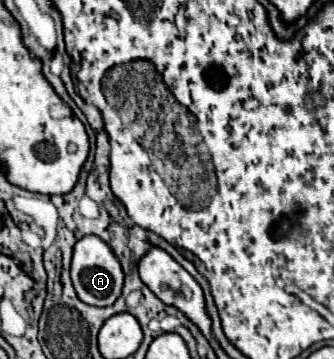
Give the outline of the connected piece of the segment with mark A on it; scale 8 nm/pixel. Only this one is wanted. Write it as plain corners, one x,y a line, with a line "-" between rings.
84,236
76,242
70,276
78,298
88,306
112,306
120,296
124,284
124,272
120,268
120,262
116,260
110,246
102,242
98,236

